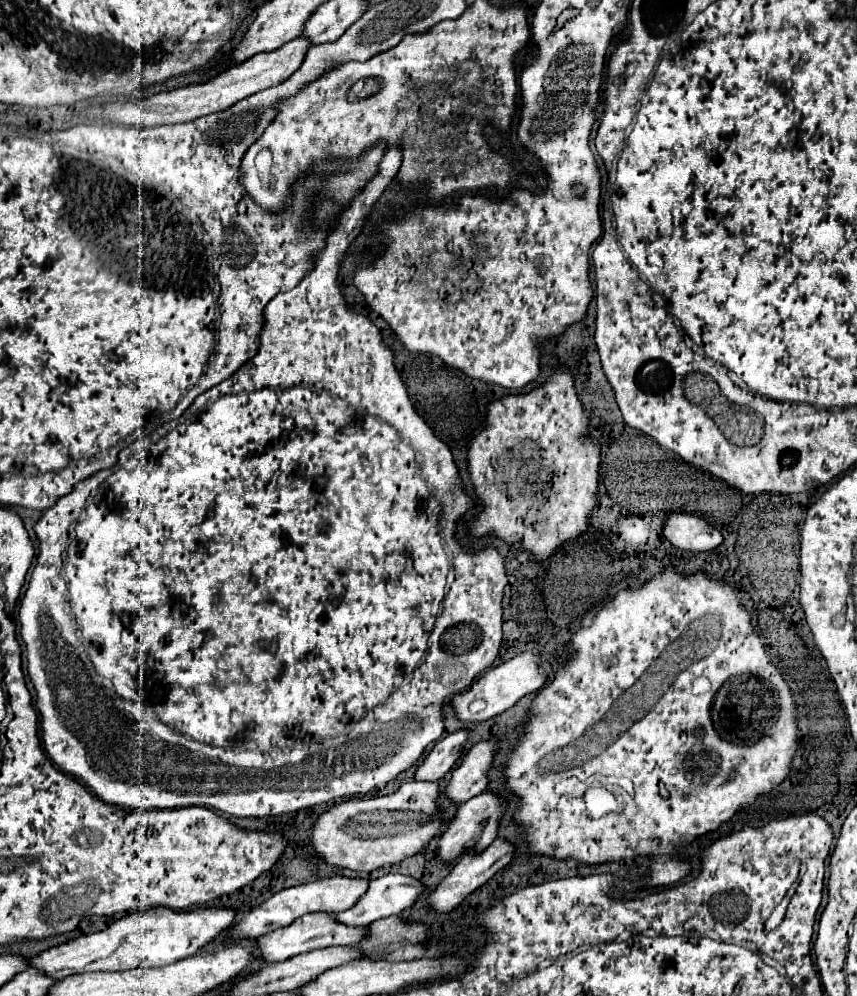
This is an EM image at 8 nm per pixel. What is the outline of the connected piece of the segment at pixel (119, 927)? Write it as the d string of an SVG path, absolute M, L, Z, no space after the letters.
M150 908L144 912L128 914L112 922L106 930L86 934L66 944L44 950L32 958L32 966L44 970L48 976L62 980L72 974L96 972L96 970L128 970L128 968L150 968L166 966L186 956L194 956L226 928L234 924L234 908L200 908L192 912L178 912L170 908Z

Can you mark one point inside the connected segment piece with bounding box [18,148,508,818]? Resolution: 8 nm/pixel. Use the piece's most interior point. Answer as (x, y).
(162, 568)

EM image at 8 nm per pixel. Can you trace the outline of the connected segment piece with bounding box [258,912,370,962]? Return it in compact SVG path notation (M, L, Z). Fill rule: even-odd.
M314 912L314 914L304 914L302 918L294 920L290 926L274 930L270 934L264 934L262 938L258 938L260 944L260 952L258 956L268 960L268 962L280 962L280 960L288 960L296 954L302 952L310 952L316 948L324 948L324 946L346 946L346 944L358 944L360 938L370 936L368 926L366 928L358 928L358 926L342 926L342 922L334 922L334 914L330 912Z

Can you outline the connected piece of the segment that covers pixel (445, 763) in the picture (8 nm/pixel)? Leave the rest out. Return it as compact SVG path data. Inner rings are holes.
M460 728L436 742L436 746L430 750L430 754L424 758L420 768L416 770L416 780L442 780L446 772L452 770L452 766L462 756L464 744L470 738L470 728Z

